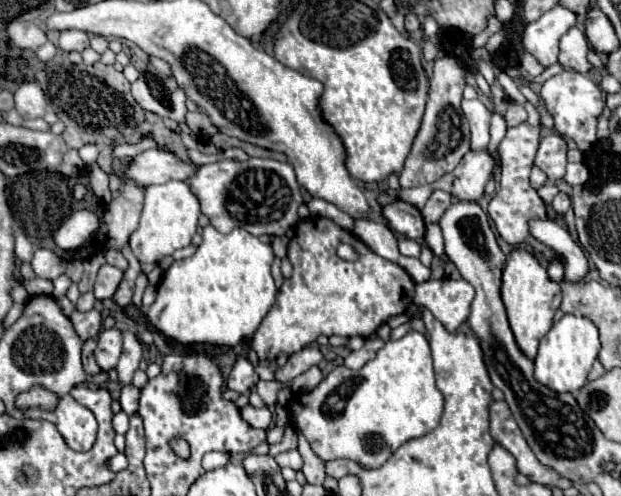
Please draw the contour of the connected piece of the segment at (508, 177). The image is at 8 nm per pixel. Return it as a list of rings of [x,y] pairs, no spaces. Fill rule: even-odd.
[[[527,121],[517,125],[517,127],[509,127],[507,129],[507,135],[503,137],[501,141],[501,147],[499,147],[499,157],[501,157],[501,177],[499,177],[499,191],[495,193],[495,197],[489,201],[489,207],[487,207],[487,213],[489,217],[493,219],[499,235],[511,243],[513,247],[517,245],[523,245],[523,243],[529,243],[533,245],[535,251],[543,253],[547,259],[555,259],[555,251],[545,247],[543,243],[539,243],[537,239],[531,237],[529,233],[529,225],[527,221],[529,219],[545,219],[547,213],[545,213],[545,203],[543,199],[537,195],[537,191],[529,185],[529,173],[531,173],[531,167],[533,167],[533,159],[535,159],[535,153],[537,153],[537,147],[539,147],[539,133],[541,133],[541,125],[539,127],[533,127],[529,125]]]

